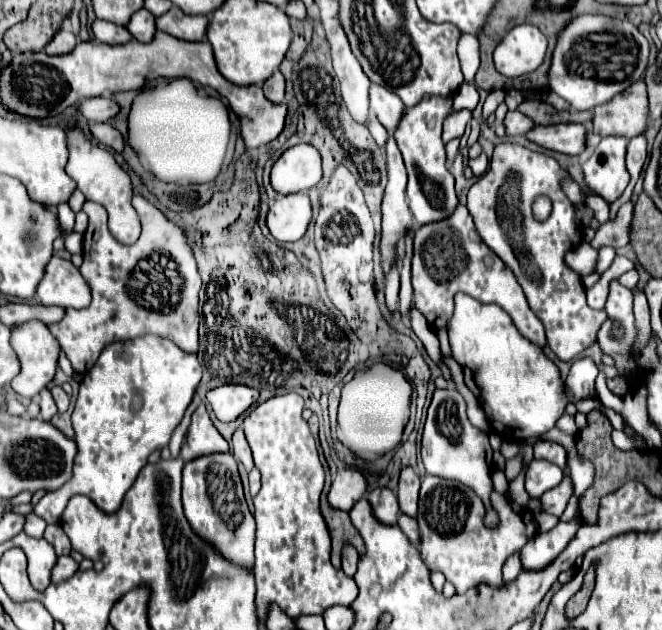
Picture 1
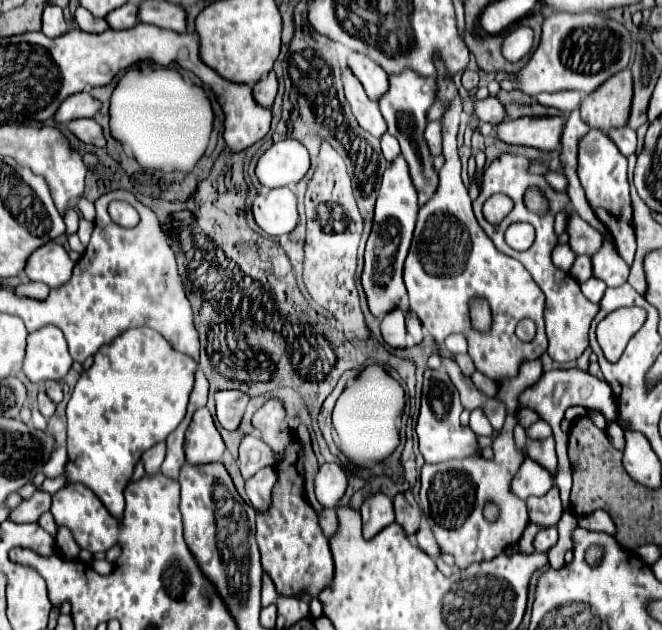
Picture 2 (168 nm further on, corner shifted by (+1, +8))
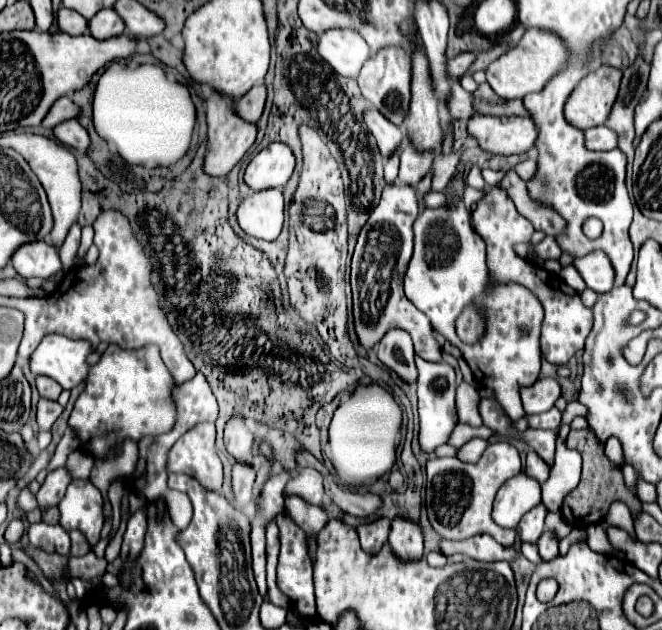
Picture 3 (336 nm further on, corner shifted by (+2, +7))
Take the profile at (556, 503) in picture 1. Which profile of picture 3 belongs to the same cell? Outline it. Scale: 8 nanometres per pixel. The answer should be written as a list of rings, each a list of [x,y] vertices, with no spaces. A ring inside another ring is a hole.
[[[538,503],[536,507],[532,507],[520,521],[520,539],[528,541],[528,543],[536,543],[540,539],[540,535],[544,533],[544,519],[548,515],[548,509],[544,503]]]

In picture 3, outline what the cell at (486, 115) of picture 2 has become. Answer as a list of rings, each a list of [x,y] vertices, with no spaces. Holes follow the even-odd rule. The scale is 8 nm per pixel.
[[[454,83],[452,85],[452,97],[448,101],[448,109],[450,109],[452,119],[468,121],[468,117],[474,117],[476,109],[474,109],[474,101],[472,99],[474,99],[472,93],[462,89],[460,83]]]

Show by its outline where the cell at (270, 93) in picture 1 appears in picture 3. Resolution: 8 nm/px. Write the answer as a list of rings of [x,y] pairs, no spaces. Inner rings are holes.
[[[260,83],[256,87],[252,87],[244,97],[236,99],[236,111],[240,113],[240,117],[244,117],[246,121],[256,123],[264,111],[264,103],[266,103],[266,85]]]

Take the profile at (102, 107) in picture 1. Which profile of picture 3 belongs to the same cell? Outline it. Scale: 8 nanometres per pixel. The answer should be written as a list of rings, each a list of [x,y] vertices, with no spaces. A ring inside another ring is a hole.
[[[60,97],[60,101],[56,101],[52,105],[52,109],[48,111],[48,117],[44,117],[42,125],[48,129],[54,129],[56,125],[60,125],[62,121],[74,119],[80,115],[80,107],[70,99],[70,97]]]

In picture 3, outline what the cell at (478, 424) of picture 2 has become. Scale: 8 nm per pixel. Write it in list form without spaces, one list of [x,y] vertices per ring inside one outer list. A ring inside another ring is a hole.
[[[458,395],[458,417],[462,423],[468,423],[472,427],[480,427],[482,419],[478,413],[478,397],[476,395]]]

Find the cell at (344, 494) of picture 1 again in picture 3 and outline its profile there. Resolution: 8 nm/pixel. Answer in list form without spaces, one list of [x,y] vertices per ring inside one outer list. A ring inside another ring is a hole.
[[[300,469],[283,491],[283,497],[298,495],[310,505],[322,505],[324,501],[324,483],[322,475],[316,469]]]

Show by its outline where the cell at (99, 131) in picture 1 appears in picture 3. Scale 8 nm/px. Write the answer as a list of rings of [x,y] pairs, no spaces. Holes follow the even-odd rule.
[[[78,119],[64,121],[54,127],[54,135],[58,141],[62,141],[66,147],[74,147],[80,151],[86,151],[90,147],[90,135],[88,131],[80,125]]]

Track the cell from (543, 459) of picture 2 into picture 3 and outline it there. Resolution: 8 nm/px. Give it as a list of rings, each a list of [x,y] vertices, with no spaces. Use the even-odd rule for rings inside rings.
[[[528,451],[528,459],[526,459],[526,473],[534,479],[538,479],[540,483],[544,483],[548,479],[548,473],[550,473],[550,467],[548,463],[538,457],[536,451]]]

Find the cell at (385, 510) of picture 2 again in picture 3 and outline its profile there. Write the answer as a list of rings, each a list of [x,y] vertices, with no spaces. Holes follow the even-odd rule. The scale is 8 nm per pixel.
[[[380,517],[372,523],[364,523],[364,525],[358,527],[360,545],[364,547],[364,551],[376,553],[386,543],[388,531],[390,531],[390,519],[388,517]]]

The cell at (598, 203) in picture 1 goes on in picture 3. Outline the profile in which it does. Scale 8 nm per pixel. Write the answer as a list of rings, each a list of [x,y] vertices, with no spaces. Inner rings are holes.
[[[528,159],[528,161],[520,163],[520,165],[516,167],[516,173],[518,173],[524,181],[530,181],[530,179],[536,175],[536,161],[534,161],[534,159]]]

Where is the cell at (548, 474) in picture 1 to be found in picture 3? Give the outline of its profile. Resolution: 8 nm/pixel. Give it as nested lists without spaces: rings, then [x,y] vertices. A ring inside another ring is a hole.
[[[520,471],[500,487],[492,517],[500,527],[516,527],[522,515],[536,503],[540,503],[540,483]]]

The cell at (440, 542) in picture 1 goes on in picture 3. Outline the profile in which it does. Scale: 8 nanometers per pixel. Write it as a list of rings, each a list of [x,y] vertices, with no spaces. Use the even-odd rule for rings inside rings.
[[[508,441],[490,443],[478,463],[464,463],[458,457],[432,457],[426,463],[426,511],[434,531],[450,541],[464,541],[474,535],[490,535],[500,545],[514,545],[518,529],[504,529],[492,519],[496,491],[504,481],[522,471],[520,455]]]

